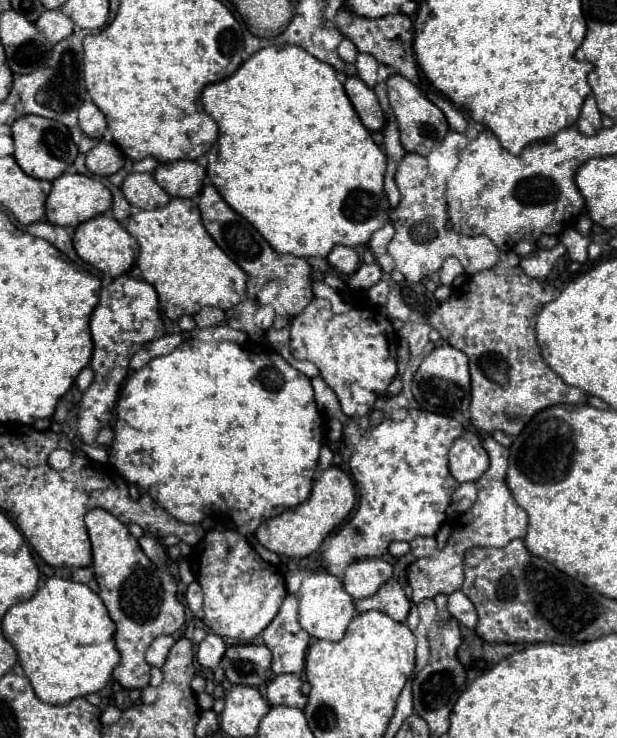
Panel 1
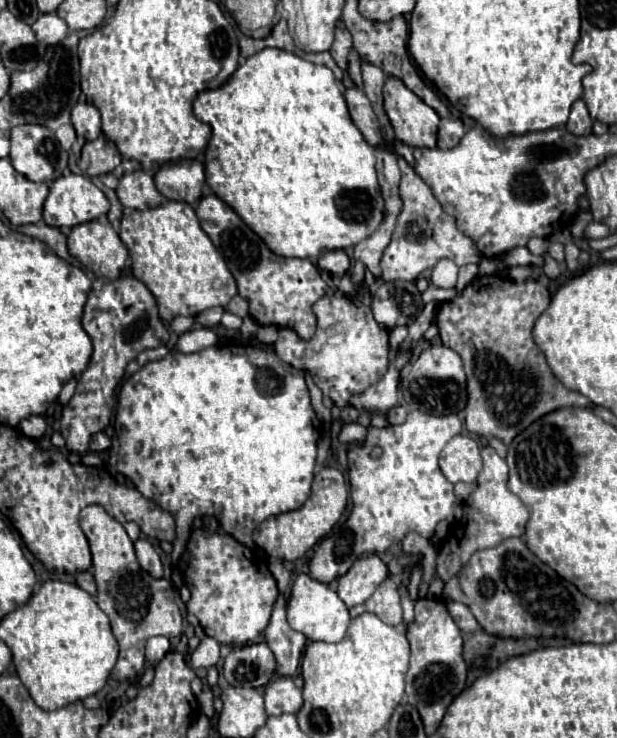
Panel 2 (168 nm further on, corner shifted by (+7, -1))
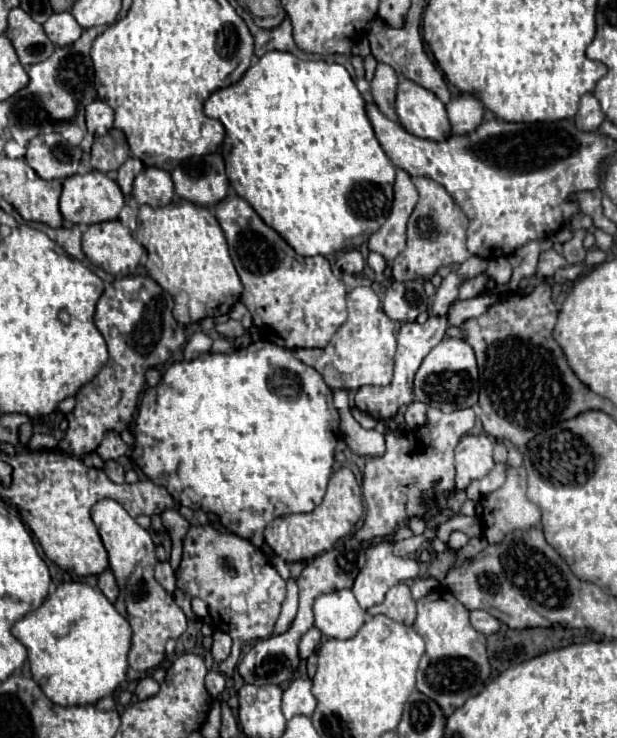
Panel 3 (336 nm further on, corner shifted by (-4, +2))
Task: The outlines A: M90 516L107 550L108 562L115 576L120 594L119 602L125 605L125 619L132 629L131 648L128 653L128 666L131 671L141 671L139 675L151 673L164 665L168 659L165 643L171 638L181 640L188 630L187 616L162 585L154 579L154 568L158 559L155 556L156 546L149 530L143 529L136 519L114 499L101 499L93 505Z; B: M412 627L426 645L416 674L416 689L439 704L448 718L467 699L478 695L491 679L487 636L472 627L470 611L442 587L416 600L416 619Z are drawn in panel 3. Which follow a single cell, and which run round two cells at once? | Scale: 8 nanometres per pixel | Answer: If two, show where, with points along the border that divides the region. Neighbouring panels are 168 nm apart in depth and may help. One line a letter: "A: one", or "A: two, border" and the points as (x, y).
A: one
B: one

